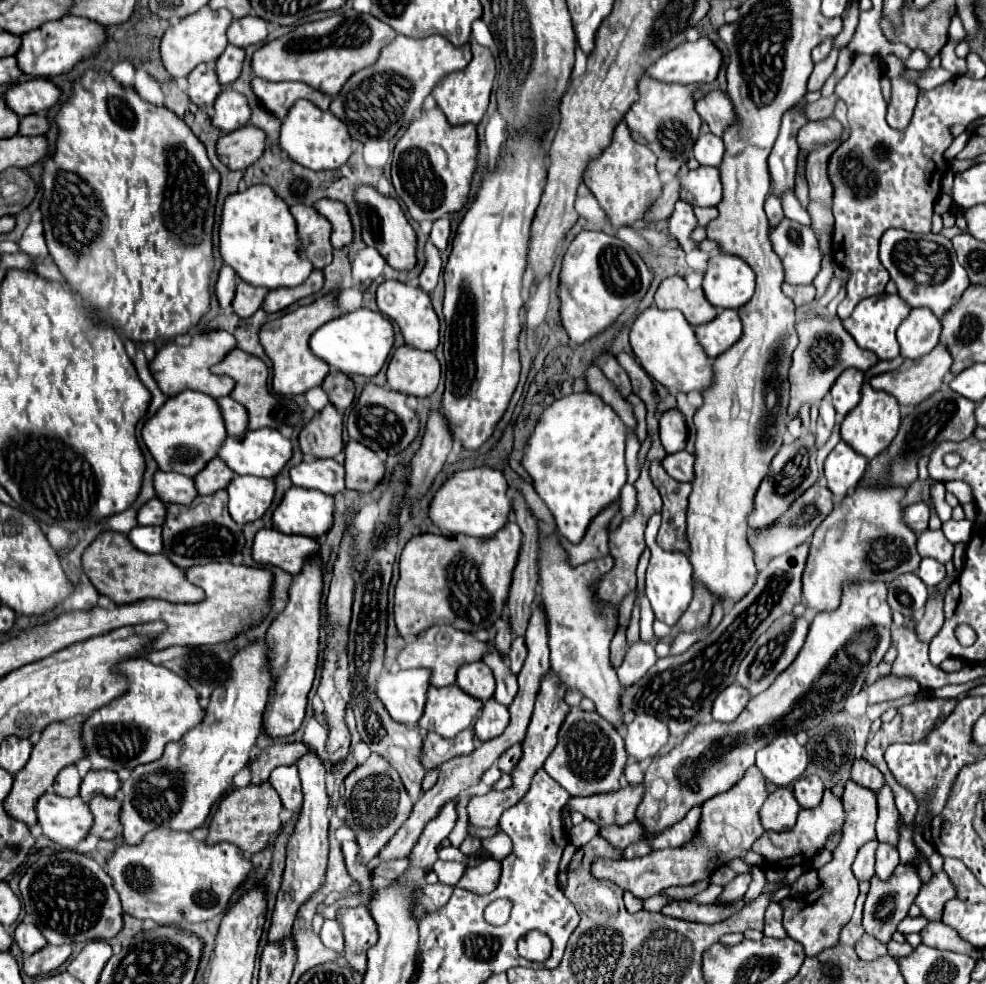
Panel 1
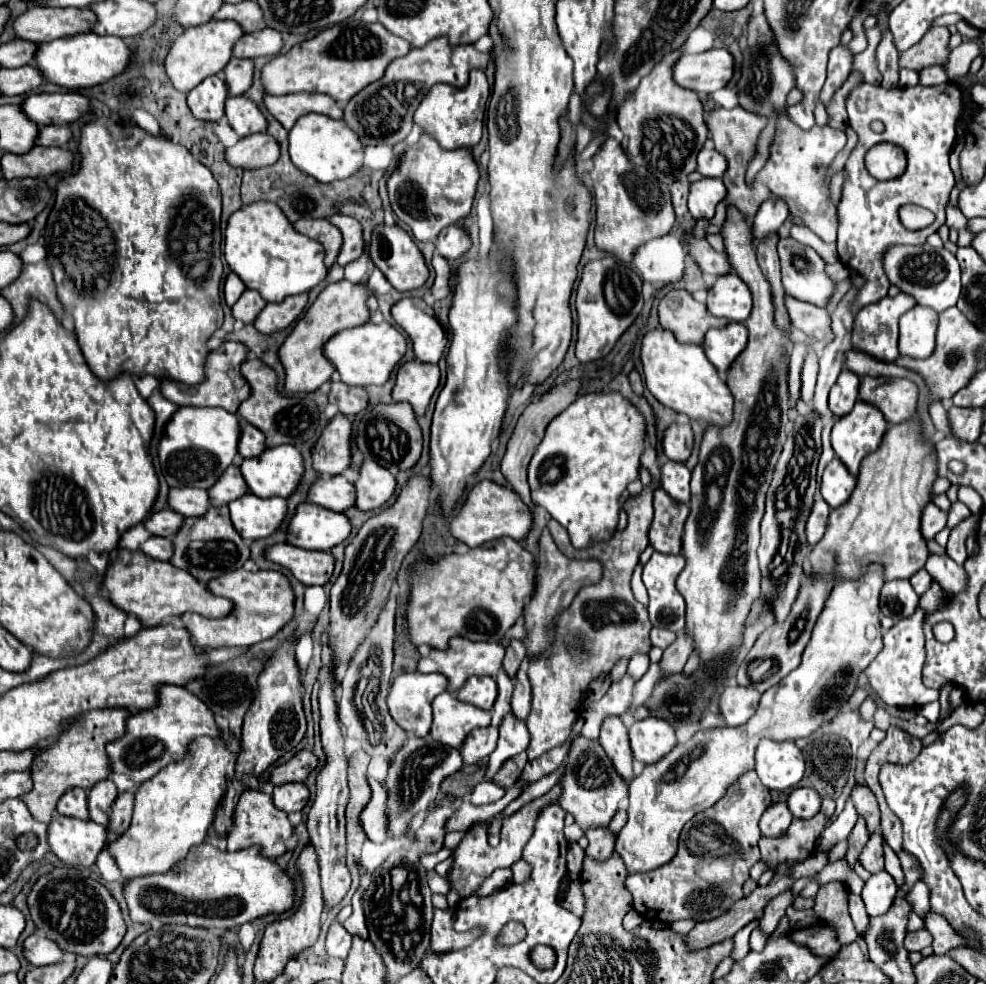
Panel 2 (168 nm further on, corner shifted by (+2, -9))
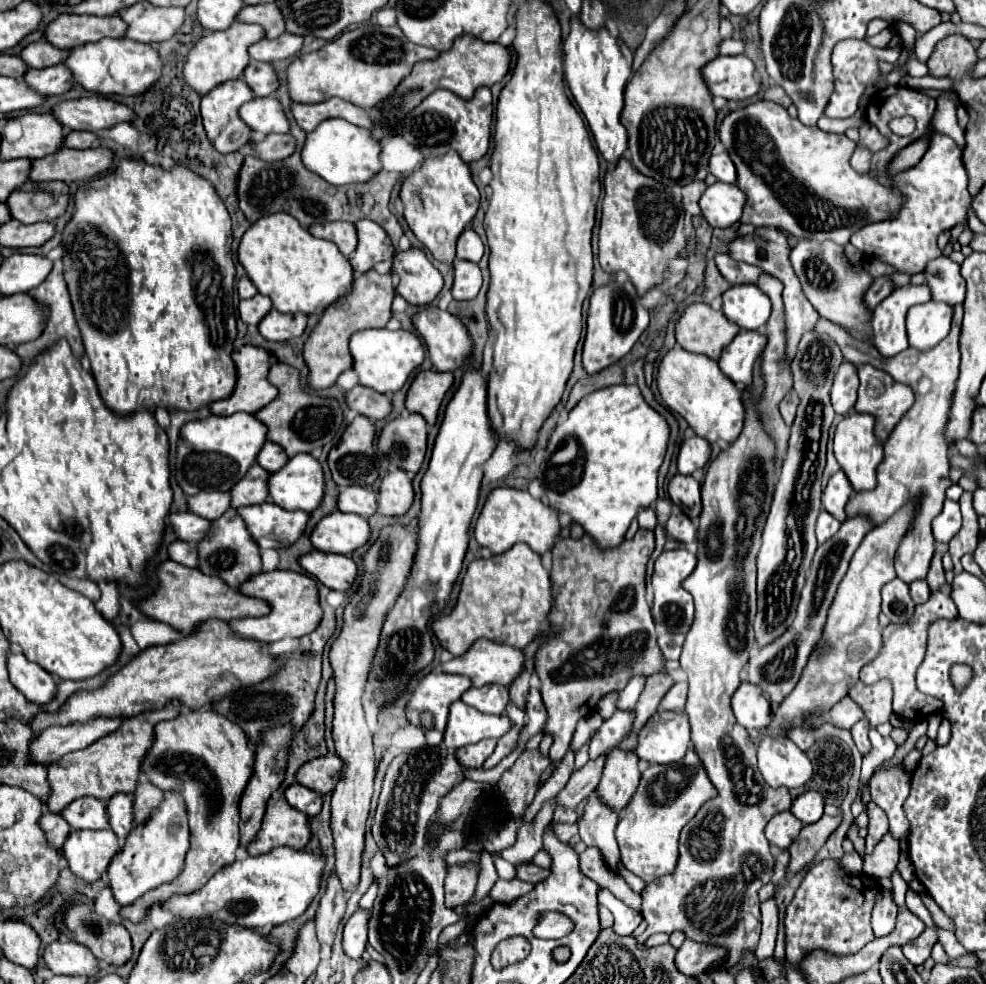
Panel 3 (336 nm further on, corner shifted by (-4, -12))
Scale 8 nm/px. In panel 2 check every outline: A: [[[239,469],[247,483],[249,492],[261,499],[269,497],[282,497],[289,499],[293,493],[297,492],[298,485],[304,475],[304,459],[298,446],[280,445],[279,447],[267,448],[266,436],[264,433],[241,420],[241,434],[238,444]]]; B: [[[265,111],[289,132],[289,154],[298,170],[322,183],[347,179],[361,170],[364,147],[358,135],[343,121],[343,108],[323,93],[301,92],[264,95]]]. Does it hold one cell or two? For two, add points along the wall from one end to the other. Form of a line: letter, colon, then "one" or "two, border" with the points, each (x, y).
A: two, border (266, 447), (257, 456), (240, 459)
B: two, border (342, 120), (321, 113), (306, 112), (293, 124), (289, 132)

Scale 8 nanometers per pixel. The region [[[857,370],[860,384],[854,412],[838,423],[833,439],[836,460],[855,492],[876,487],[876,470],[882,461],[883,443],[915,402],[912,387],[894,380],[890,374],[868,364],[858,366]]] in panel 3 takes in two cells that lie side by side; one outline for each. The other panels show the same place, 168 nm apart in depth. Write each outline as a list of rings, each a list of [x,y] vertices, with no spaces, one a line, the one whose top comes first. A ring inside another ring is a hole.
[[[862,364],[857,367],[857,370],[860,384],[853,410],[874,416],[876,437],[884,443],[904,414],[914,405],[914,392],[912,387],[901,384],[901,382],[894,380],[890,374],[878,370],[872,365]]]
[[[854,411],[845,415],[836,426],[833,451],[847,479],[852,483],[854,491],[870,490],[876,487],[877,466],[883,457],[883,442],[876,437],[876,420],[870,414]]]

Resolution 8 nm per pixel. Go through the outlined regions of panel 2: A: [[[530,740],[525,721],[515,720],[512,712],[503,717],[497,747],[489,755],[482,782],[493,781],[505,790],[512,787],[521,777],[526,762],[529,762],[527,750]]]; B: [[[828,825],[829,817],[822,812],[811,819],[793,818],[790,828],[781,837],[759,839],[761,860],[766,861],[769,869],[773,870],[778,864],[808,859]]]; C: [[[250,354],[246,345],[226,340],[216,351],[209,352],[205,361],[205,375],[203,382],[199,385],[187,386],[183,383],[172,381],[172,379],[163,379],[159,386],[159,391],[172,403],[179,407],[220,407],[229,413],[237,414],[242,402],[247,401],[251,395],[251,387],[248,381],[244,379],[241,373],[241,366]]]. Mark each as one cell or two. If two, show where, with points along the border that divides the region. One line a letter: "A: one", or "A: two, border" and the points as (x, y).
A: two, border (526, 752), (522, 751), (507, 759), (493, 775), (492, 780)
B: one
C: one

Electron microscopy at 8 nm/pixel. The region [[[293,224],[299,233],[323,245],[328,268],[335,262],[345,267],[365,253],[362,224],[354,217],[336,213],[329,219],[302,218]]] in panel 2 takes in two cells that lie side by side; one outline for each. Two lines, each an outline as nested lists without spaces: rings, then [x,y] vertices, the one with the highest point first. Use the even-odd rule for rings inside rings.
[[[336,213],[329,218],[343,235],[343,245],[336,260],[337,264],[345,267],[352,261],[356,261],[365,253],[365,240],[360,221],[349,215]]]
[[[302,218],[295,221],[294,228],[299,233],[319,241],[325,250],[325,265],[328,268],[336,262],[343,245],[343,235],[340,229],[326,218]]]

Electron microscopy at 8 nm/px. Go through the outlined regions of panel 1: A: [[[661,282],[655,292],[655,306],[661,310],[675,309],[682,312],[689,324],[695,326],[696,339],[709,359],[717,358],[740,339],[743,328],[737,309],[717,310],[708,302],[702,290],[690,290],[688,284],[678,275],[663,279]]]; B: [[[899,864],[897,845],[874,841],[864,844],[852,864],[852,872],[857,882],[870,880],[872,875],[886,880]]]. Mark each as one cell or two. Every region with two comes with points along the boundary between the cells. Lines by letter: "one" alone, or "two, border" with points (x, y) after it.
A: two, border (719, 310), (711, 320), (699, 323), (695, 327)
B: two, border (879, 841), (874, 852), (875, 874)

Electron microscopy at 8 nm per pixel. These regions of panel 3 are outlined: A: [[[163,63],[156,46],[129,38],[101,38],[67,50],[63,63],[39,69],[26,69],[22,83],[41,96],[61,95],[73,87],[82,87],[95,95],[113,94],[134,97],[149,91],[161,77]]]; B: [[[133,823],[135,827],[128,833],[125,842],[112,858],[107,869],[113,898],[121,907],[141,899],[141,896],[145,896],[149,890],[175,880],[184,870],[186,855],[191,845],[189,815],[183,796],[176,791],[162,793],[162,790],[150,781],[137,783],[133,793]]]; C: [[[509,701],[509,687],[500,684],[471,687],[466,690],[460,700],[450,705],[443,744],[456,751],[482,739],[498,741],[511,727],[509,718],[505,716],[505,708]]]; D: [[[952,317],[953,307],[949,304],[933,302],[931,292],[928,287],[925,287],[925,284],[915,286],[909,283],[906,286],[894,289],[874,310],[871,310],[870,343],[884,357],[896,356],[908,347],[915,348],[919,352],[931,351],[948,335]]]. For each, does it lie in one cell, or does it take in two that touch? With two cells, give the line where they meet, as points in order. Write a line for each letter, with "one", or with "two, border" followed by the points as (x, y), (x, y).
A: two, border (63, 62), (71, 73), (73, 86)
B: two, border (163, 793), (162, 799), (151, 810), (147, 818), (140, 824), (135, 825)
C: two, border (460, 699), (482, 712), (504, 714)
D: two, border (930, 299), (913, 305), (906, 312), (904, 325), (909, 346)

